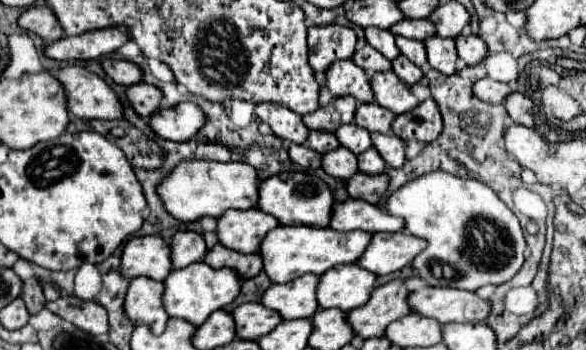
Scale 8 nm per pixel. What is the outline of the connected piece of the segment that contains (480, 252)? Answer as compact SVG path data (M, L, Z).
M443 170L429 172L391 192L385 208L391 216L405 220L405 232L427 240L427 248L413 258L411 266L429 286L451 286L475 292L485 284L499 286L511 280L523 266L527 244L517 216L499 200L499 196L489 186L475 178L459 178Z

